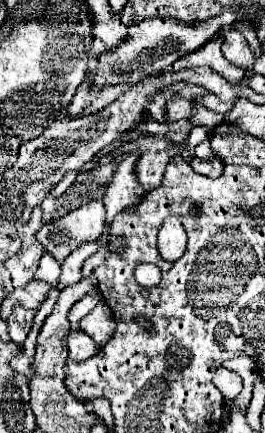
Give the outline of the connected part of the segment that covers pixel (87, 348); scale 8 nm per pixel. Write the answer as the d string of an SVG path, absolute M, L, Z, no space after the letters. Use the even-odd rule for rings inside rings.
M71 332L69 334L69 360L81 362L91 358L97 352L97 344L85 332Z

